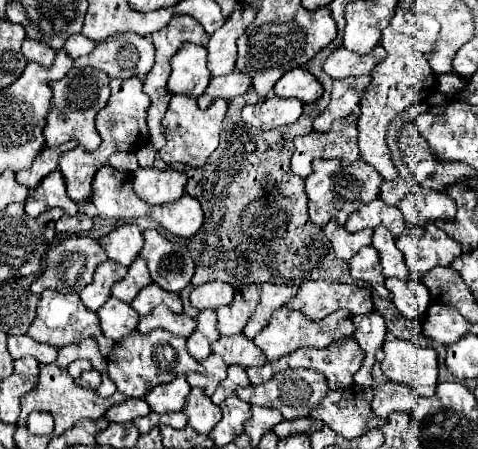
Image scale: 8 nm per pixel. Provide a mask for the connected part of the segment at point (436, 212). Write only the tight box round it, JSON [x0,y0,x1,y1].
[397,190,455,226]

